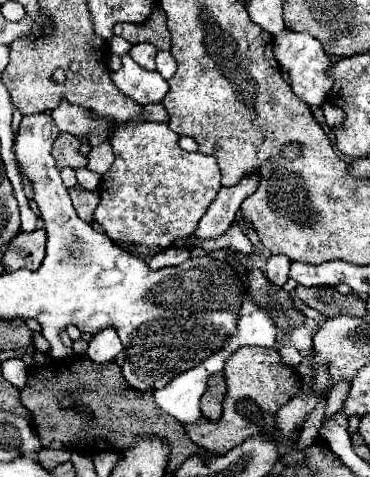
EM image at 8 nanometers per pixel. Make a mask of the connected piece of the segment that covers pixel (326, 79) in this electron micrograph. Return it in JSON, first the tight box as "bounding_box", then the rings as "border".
{"bounding_box":[273,29,333,107],"border":[[[285,29],[283,33],[275,35],[273,53],[275,53],[275,59],[279,61],[281,69],[289,73],[291,87],[293,87],[295,95],[301,97],[307,105],[319,105],[321,107],[327,101],[327,91],[331,89],[331,75],[327,75],[327,71],[331,71],[331,63],[333,63],[325,55],[321,43],[307,33],[295,33],[295,31]]]}

